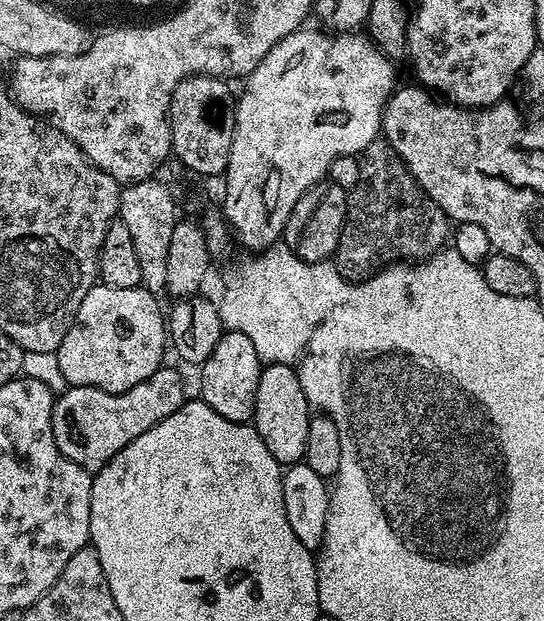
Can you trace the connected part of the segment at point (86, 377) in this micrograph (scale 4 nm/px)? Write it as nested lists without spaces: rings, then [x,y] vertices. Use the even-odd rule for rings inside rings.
[[[102,283],[92,285],[89,292],[85,295],[85,299],[81,299],[81,307],[75,312],[75,318],[71,320],[71,325],[67,328],[65,339],[61,339],[61,343],[55,353],[57,362],[60,363],[61,374],[67,380],[68,386],[97,387],[106,393],[120,393],[121,391],[129,391],[129,387],[137,387],[137,383],[145,383],[145,379],[149,379],[149,375],[153,375],[161,368],[164,364],[163,352],[168,352],[169,349],[169,334],[165,320],[165,309],[159,306],[159,300],[160,298],[156,294],[142,287],[109,287]]]

